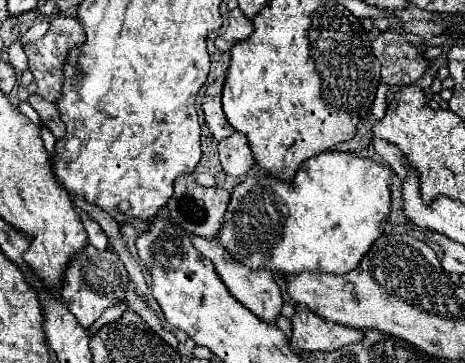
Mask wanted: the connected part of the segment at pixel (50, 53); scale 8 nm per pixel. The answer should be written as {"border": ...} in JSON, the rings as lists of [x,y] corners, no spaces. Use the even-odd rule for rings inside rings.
{"border":[[[62,16],[62,18],[50,20],[50,28],[48,28],[48,32],[44,34],[44,38],[40,38],[40,40],[30,42],[30,44],[24,46],[24,50],[26,50],[26,54],[28,54],[30,72],[34,74],[34,80],[38,82],[38,94],[40,94],[44,100],[54,102],[56,98],[60,98],[64,58],[68,56],[68,50],[70,50],[74,44],[80,44],[80,42],[84,42],[84,30],[80,30],[80,24],[76,22],[76,18]]]}

